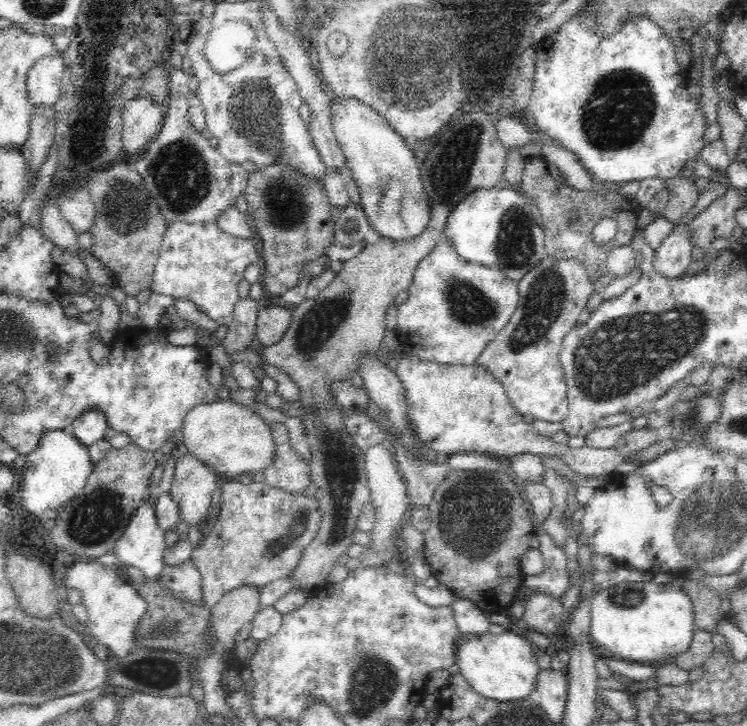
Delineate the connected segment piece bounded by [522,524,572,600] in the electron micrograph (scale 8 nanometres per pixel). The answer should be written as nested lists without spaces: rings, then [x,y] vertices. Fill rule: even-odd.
[[[542,524],[534,526],[534,536],[540,540],[540,552],[544,556],[544,572],[538,576],[524,576],[522,586],[530,590],[538,590],[540,594],[546,594],[550,598],[562,600],[566,598],[566,592],[572,588],[570,576],[566,572],[566,554],[560,550],[552,536],[542,528]]]

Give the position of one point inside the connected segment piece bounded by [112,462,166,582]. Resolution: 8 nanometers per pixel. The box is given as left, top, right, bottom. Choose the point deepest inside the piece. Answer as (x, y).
(142, 545)

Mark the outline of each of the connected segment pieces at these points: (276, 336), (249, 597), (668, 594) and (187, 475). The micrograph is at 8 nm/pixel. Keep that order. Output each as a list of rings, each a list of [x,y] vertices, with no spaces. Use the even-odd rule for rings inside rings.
[[[260,306],[256,320],[256,334],[260,346],[276,346],[288,332],[292,320],[290,308],[280,306]]]
[[[240,586],[224,598],[210,610],[212,612],[212,626],[214,636],[218,638],[214,652],[222,654],[224,650],[230,650],[230,654],[236,648],[236,634],[244,624],[254,624],[254,618],[258,614],[260,606],[260,588],[256,586]]]
[[[620,582],[610,590],[598,590],[592,594],[592,628],[590,642],[602,646],[612,658],[626,660],[632,664],[668,664],[668,658],[676,658],[684,650],[688,650],[694,632],[696,632],[696,616],[692,598],[684,594],[674,584],[656,584],[656,582]]]
[[[182,452],[176,460],[176,476],[174,486],[170,490],[172,500],[178,504],[180,520],[190,528],[202,528],[214,490],[218,490],[218,476],[206,468],[204,462]]]

